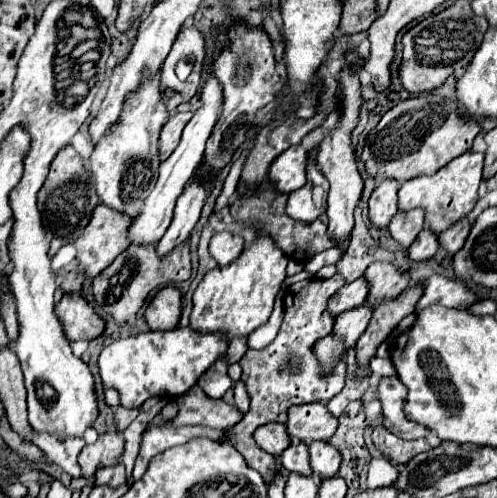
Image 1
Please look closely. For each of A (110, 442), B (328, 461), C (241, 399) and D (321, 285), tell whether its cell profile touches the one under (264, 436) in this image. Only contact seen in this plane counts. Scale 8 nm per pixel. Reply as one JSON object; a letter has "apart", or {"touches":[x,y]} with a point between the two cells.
{"A":"apart","B":"apart","C":"apart","D":{"touches":[260,446]}}

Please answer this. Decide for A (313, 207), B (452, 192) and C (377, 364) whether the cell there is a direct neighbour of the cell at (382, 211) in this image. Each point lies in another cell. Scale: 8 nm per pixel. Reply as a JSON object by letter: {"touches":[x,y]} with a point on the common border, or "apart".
{"A":"apart","B":{"touches":[397,195]},"C":"apart"}

